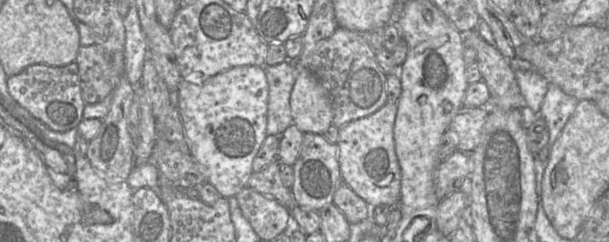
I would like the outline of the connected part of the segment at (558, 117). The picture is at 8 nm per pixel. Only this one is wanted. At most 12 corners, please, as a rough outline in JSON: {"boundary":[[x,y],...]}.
{"boundary":[[549,84],[539,116],[555,143],[578,102]]}

